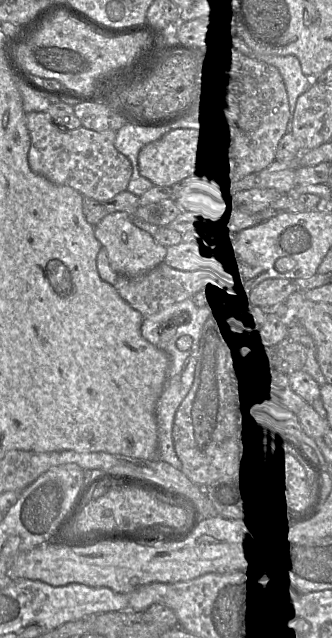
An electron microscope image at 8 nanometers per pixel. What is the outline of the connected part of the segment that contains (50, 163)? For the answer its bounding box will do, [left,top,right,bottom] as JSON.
[26,111,132,201]

